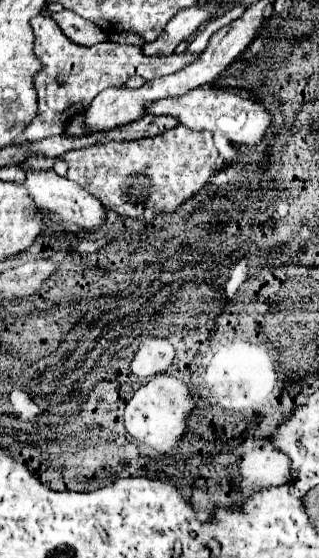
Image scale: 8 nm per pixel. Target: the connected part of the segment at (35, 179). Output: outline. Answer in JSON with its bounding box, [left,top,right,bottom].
[24,171,106,231]

